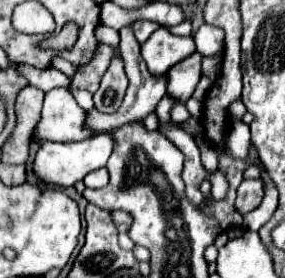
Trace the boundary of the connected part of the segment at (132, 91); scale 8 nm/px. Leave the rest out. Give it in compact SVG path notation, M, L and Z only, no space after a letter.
M123 26L121 32L119 32L119 36L121 36L119 52L125 62L124 69L127 78L129 78L129 88L127 88L125 100L123 100L123 104L121 104L121 108L119 108L117 112L113 112L113 114L103 114L103 112L99 112L99 110L91 110L91 112L89 112L87 126L89 126L91 130L109 130L109 128L121 126L121 124L125 124L125 122L143 120L149 112L153 112L153 110L157 108L159 100L165 96L165 90L167 90L167 88L165 88L165 86L167 86L167 80L169 80L167 74L153 76L153 74L147 70L147 66L145 66L145 62L143 62L143 58L141 58L141 54L139 54L139 42L135 40L135 36L133 36L133 32L129 30L129 26Z

